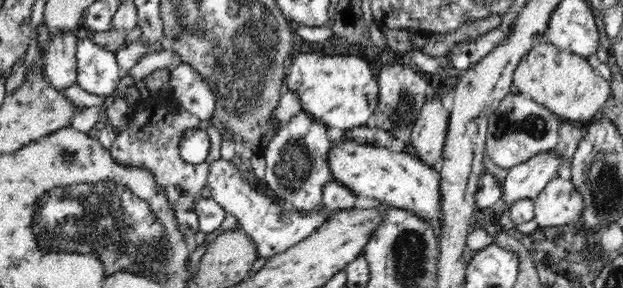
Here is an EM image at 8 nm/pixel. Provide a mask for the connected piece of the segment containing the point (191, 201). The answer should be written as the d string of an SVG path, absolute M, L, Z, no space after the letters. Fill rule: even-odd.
M164 89L161 102L154 102L149 108L138 107L128 122L115 133L115 139L109 148L113 159L126 166L143 166L149 170L157 184L165 188L183 237L185 240L192 238L199 231L199 218L195 213L195 204L202 200L202 188L209 184L210 165L221 159L222 136L211 119L200 120L180 105L169 89ZM190 128L201 128L207 131L211 140L209 155L200 164L184 162L178 152L178 142L182 132Z

